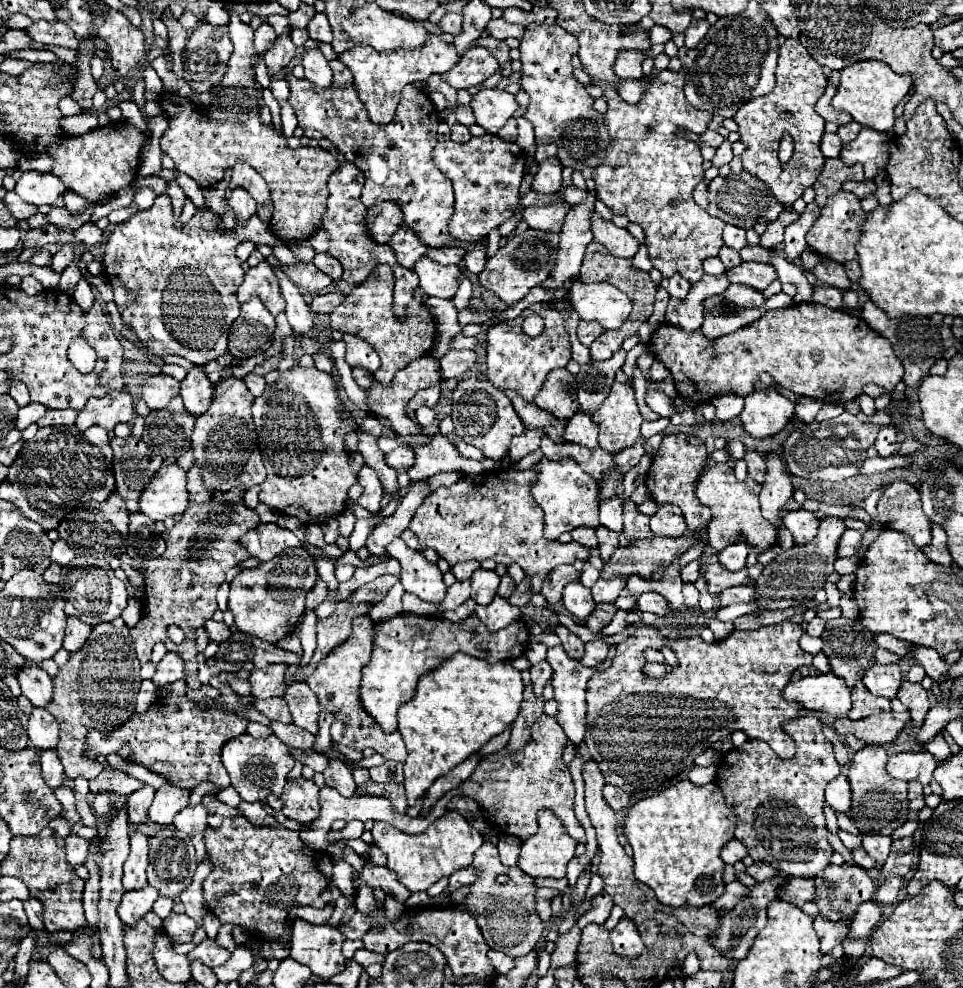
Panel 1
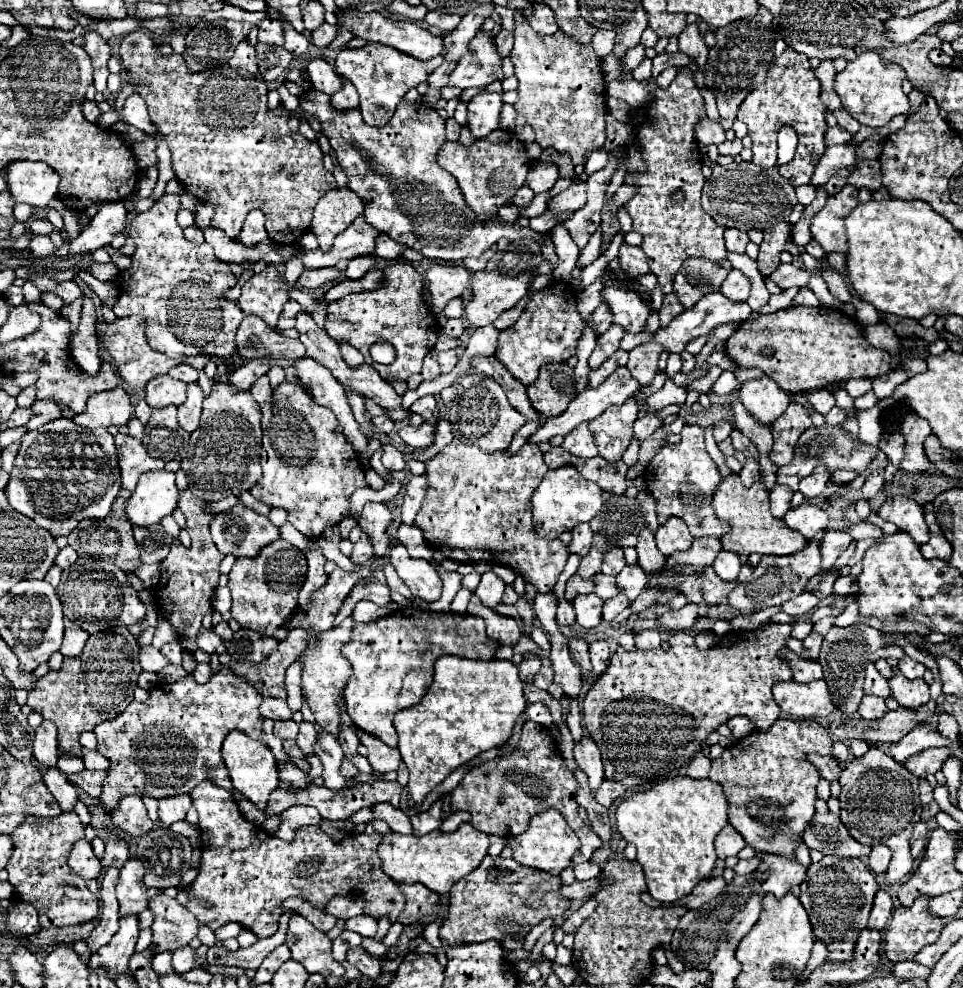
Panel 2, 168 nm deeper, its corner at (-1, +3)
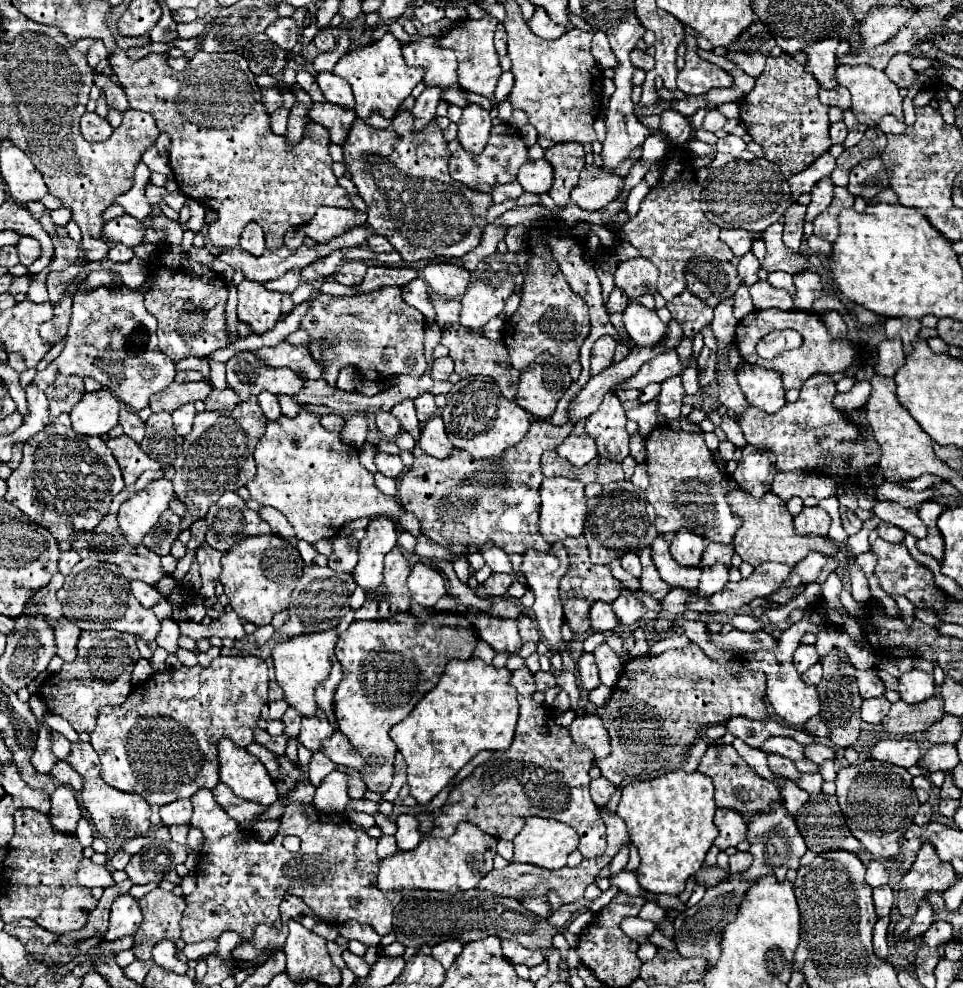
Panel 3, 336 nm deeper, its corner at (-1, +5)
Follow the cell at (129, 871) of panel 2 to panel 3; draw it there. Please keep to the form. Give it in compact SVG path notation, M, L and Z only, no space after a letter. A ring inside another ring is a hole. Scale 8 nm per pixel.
M129 894L119 896L113 902L109 928L107 928L105 936L103 936L103 940L119 940L123 936L135 934L141 920L143 920L143 914L141 914L139 902L135 898L131 898Z

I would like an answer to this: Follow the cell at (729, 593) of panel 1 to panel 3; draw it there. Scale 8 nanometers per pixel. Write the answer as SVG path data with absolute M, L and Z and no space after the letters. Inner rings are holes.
M657 536L651 544L651 556L653 556L653 562L657 564L657 570L661 574L661 578L671 584L673 588L683 588L683 590L689 590L691 588L695 590L697 584L699 584L699 576L701 576L701 568L685 568L685 566L679 566L671 552L669 552L669 542L665 542L661 536Z

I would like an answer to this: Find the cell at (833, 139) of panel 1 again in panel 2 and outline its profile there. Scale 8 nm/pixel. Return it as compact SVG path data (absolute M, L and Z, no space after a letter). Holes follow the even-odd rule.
M841 126L827 128L827 132L825 132L825 142L827 142L827 146L831 146L831 144L849 144L851 138L853 138L853 136L851 136L847 130L843 130Z

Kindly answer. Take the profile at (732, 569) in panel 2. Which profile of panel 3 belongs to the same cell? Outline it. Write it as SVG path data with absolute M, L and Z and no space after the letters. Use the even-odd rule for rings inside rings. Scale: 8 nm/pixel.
M713 564L713 566L703 566L701 568L701 578L699 578L699 588L695 594L699 598L709 598L711 594L719 592L725 588L727 578L729 578L729 568L723 564Z

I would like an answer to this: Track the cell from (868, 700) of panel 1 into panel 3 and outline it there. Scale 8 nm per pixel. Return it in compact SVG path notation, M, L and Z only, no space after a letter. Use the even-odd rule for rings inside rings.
M885 696L863 700L861 720L867 722L867 724L881 724L881 720L883 720L883 718L887 716L887 712L889 712L889 706L891 706L891 702L889 702Z

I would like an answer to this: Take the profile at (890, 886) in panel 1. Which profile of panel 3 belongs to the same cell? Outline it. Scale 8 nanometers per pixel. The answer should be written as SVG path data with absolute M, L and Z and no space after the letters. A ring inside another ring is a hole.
M865 760L859 766L847 766L837 772L837 798L845 814L851 834L861 846L877 858L893 858L901 844L901 836L913 824L913 816L919 810L919 800L911 788L911 776L907 770L883 764L879 760Z

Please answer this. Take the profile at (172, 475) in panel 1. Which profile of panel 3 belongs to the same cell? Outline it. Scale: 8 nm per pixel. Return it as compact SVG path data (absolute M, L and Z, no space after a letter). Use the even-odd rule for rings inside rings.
M161 478L121 504L117 512L117 522L131 546L141 544L145 534L155 526L159 514L169 508L171 498L173 484L167 478Z

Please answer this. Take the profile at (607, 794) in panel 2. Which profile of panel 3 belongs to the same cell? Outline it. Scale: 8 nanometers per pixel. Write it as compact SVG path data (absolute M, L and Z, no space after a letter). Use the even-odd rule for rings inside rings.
M603 776L597 780L589 782L589 790L591 790L591 798L597 806L605 806L607 800L611 798L611 794L615 794L615 784L611 784L609 780L605 780Z

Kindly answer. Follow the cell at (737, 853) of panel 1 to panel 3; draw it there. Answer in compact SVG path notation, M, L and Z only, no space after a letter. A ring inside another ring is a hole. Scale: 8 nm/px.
M717 808L715 810L715 826L719 828L719 836L715 838L715 846L719 850L727 850L729 846L737 846L745 840L747 824L739 812L731 812L731 808Z

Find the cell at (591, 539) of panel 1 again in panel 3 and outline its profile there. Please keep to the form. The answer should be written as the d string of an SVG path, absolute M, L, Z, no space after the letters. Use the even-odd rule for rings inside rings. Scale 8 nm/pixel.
M583 536L567 538L563 542L563 546L569 554L569 570L559 582L559 596L561 596L561 604L563 604L563 612L565 612L565 620L567 620L569 628L577 634L583 634L583 632L591 630L591 622L589 622L591 604L595 604L595 602L611 604L613 600L617 600L621 582L617 578L613 578L613 574L609 572L609 566L601 566L601 564L591 562Z

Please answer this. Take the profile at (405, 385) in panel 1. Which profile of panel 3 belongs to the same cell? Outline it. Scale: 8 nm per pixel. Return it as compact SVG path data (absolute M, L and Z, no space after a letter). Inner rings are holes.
M433 416L421 430L421 436L417 440L417 446L421 450L425 450L429 456L433 458L447 458L453 450L453 444L449 442L445 428L443 428L443 420L439 416Z

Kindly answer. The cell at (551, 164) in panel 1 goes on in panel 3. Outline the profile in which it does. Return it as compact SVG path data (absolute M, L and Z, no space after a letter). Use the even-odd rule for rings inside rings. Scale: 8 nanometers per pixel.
M545 158L527 160L519 168L517 182L523 186L525 192L533 192L533 194L549 192L551 182L553 182L553 168L551 168L551 164Z

